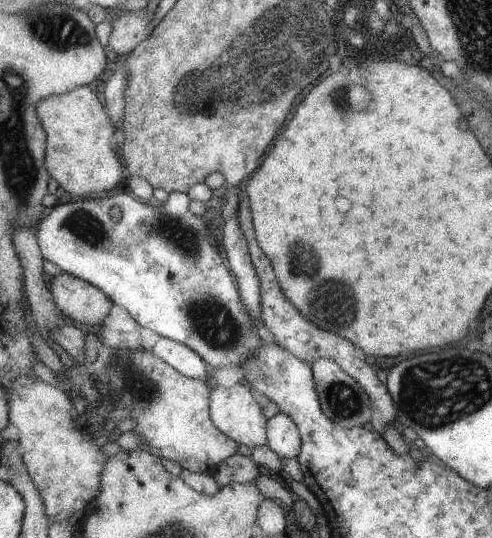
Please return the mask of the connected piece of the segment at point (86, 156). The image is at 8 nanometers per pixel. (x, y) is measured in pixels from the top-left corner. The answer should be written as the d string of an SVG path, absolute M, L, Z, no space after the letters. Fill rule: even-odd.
M88 85L39 99L35 114L40 118L40 123L43 123L44 131L47 131L47 170L57 185L73 199L108 191L118 183L118 157L108 145L115 129L107 118L108 114L104 113L102 103L88 89Z

